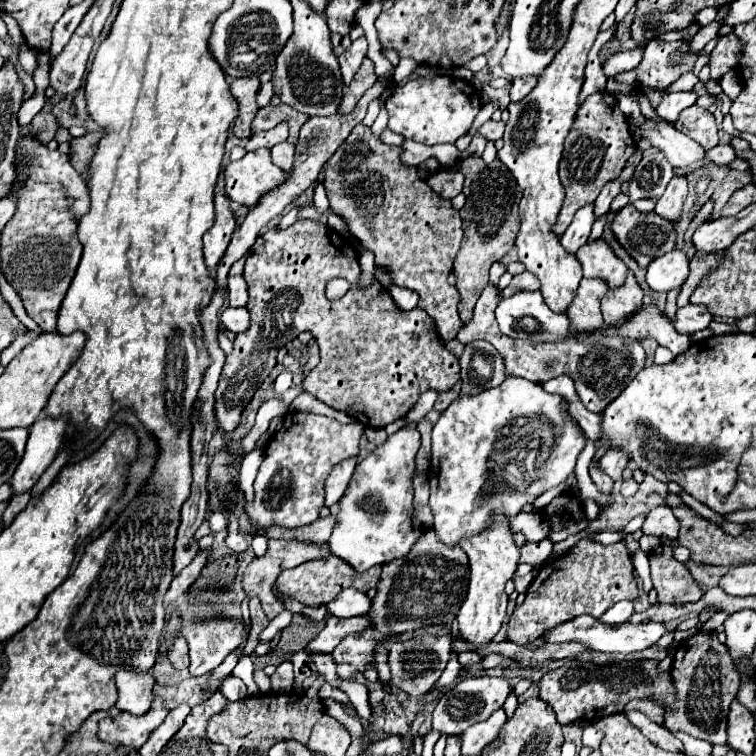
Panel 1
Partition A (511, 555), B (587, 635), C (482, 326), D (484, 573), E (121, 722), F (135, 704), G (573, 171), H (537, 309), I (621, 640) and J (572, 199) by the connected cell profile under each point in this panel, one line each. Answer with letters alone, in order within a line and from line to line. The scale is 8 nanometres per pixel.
A D
B I
C
E
F
G J
H

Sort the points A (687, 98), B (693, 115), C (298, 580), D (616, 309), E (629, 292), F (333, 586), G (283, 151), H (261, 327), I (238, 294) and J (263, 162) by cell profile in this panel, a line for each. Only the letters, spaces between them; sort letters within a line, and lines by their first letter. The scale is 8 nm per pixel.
A
B
C F
D E
G
H
I
J

